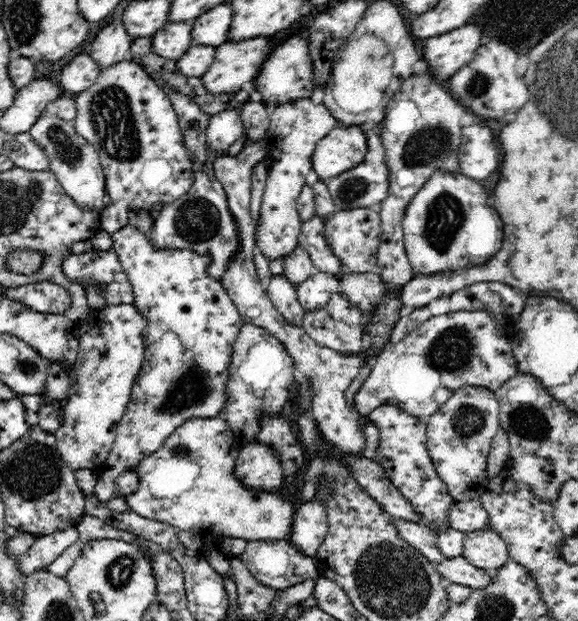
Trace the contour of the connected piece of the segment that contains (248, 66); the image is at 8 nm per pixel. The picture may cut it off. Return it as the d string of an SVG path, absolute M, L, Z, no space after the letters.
M263 36L253 40L243 40L241 43L225 41L218 45L215 48L213 63L201 77L204 91L207 91L208 95L234 95L241 91L245 84L255 82L263 62L268 58L265 47L267 47L267 37Z

